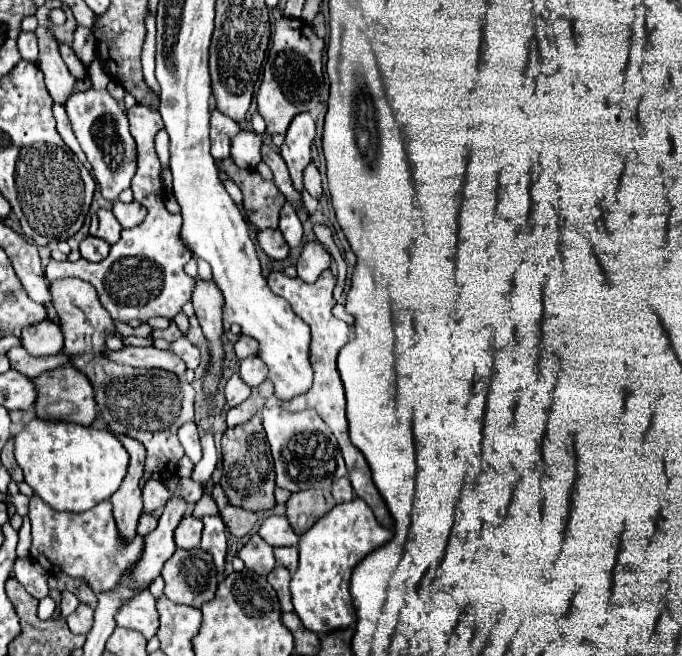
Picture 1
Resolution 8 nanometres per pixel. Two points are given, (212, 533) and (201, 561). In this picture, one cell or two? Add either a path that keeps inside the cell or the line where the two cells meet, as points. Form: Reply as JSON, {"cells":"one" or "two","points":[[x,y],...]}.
{"cells":"two","points":[[200,547],[201,550],[207,551],[209,554],[211,554],[214,565],[216,565],[216,569],[220,577]]}

